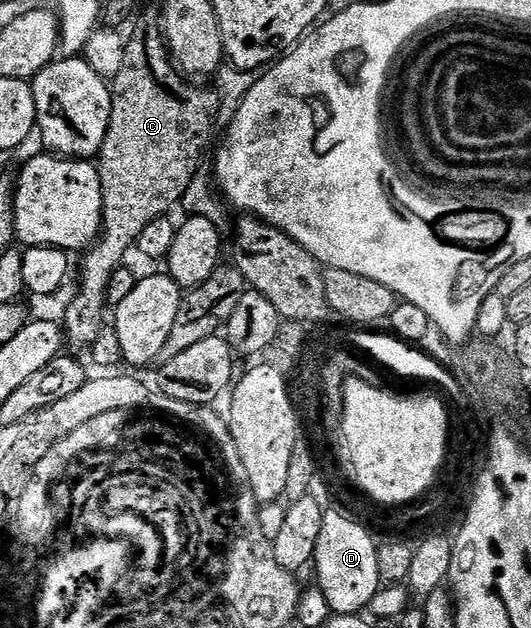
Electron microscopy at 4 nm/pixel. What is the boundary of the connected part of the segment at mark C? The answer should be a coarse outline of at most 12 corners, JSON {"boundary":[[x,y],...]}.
{"boundary":[[125,48],[98,154],[104,225],[62,318],[87,348],[107,285],[202,165],[219,99]]}

